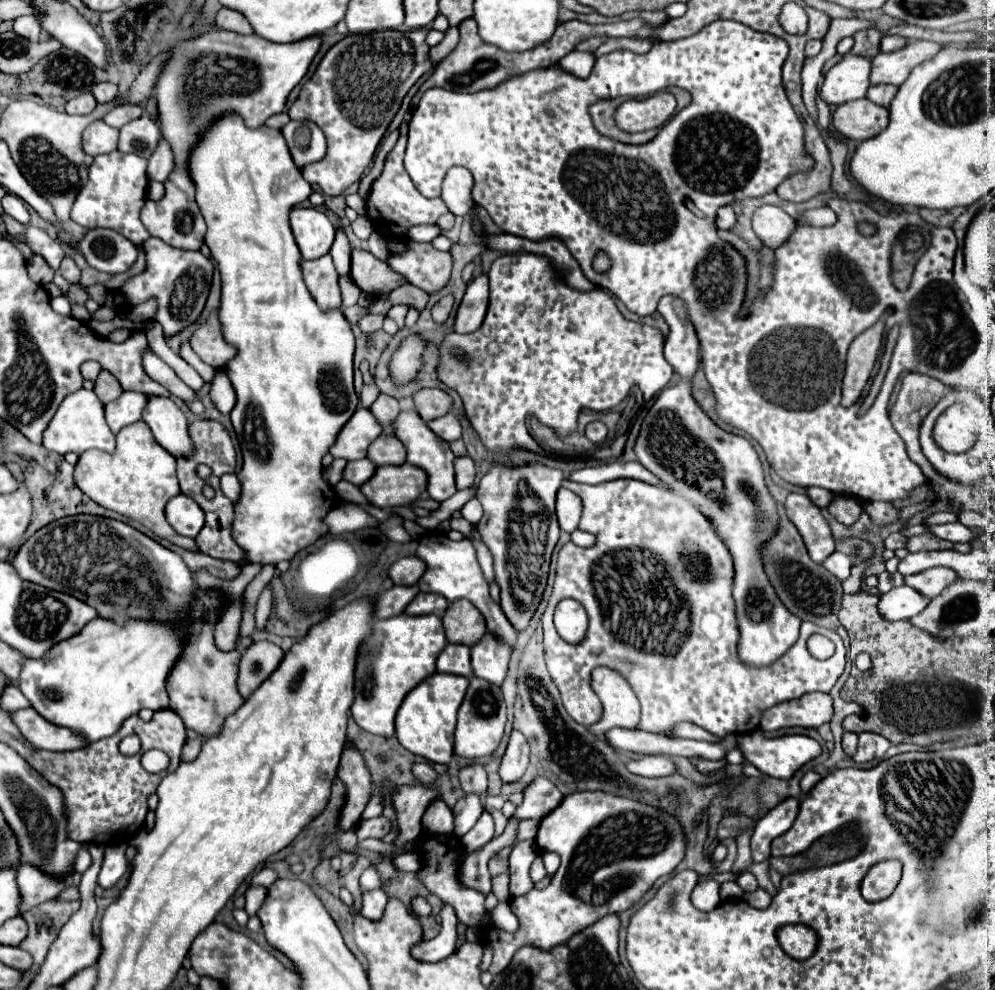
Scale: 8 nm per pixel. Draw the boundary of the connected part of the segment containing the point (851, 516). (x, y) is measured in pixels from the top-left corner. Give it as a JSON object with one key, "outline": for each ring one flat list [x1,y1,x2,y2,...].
{"outline":[[836,499,828,506,835,519,847,526,855,523,863,512,863,507,853,499]]}

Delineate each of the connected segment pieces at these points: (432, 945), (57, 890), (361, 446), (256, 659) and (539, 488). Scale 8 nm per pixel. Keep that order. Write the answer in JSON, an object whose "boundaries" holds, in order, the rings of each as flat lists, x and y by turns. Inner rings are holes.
{"boundaries":[[[443,904,443,908,439,913,441,922,441,932,433,938,433,940,423,940,419,944,415,944,411,948,413,958,417,960,425,960,425,962,439,962,443,960,447,954,451,956,455,952,455,928,457,928,457,916,455,910,451,908,451,904]],[[29,864,17,868,17,886,19,886,19,904,21,904,21,914,27,912,29,908,47,902,51,898,57,898,71,880,65,880,65,884,57,884,57,880,49,880,43,872,37,872,37,868,29,868]],[[357,408,355,414,337,434,337,440,329,448,329,454,333,458,343,458,343,460,361,460,365,458,369,444,379,434,381,434,381,426,371,416,371,412,365,408]],[[255,642,251,644,243,656,241,656,241,664,239,664,239,692,243,698,249,698,251,692,263,682,267,680,267,676,277,668,277,664,283,658,283,650,279,646,275,646,273,642]],[[533,464,523,468,493,466,479,482,477,500,483,504,483,518,477,524,481,540,495,564,495,580,501,588,501,608,515,630,525,630,533,618,549,574,551,552,559,540,555,516,555,492,565,474,561,470],[543,524,543,530,541,530]]]}

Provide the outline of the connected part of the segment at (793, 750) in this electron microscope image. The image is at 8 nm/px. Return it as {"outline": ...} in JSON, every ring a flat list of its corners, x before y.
{"outline":[[755,730,755,732,749,732,747,738,743,734,739,734,737,744,739,744,739,750,743,752,743,758,749,764,753,764,761,774,771,776,771,778,791,778,803,764,807,764,809,760,813,760,821,754,819,742,809,736,801,736,801,734,781,736,781,738,765,738,761,730]]}

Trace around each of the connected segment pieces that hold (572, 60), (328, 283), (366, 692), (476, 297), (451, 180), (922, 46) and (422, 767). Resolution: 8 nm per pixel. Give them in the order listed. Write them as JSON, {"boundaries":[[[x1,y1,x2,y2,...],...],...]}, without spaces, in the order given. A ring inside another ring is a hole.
{"boundaries":[[[573,50,565,58,559,60,559,66,565,72,571,72,571,74,575,74,579,78,587,78,591,68,593,68,593,64,595,64,593,52,579,52,579,50]],[[325,254,315,260,301,262,305,284,321,308,339,308,341,292,339,292,339,276,331,262,331,256]],[[399,614,373,622,373,634,359,650,355,670,355,702,351,706,353,720,367,732,391,738,395,736,395,712,409,690,435,672,435,660,445,648,447,638,441,618,435,614,407,616]],[[481,274,473,278,473,282,467,286,467,292,457,310,455,332,461,334,475,332,485,318,487,304,489,304,489,286,487,286,487,276]],[[461,166,451,168,443,180,441,198,447,204,449,212,455,216,467,216,475,204,471,198,473,180,469,174,463,174,463,172,465,172,465,168,461,168]],[[915,40,907,44,905,48,891,52,891,54,877,54,873,58,873,70,871,70,871,86,877,84,893,84,901,86,911,70,921,64,923,60,935,56,941,50,939,44,935,42,925,42,925,40]],[[425,762,413,766,413,776,417,778,419,784,425,784,425,786,435,784,435,780,437,780,437,772,429,764,425,764]]]}

